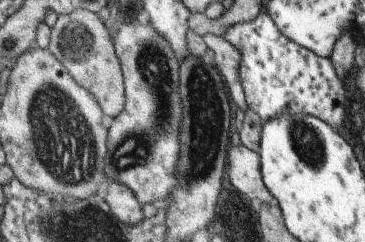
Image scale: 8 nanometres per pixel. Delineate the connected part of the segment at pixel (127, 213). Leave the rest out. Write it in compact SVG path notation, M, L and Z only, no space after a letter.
M108 181L104 201L110 207L112 217L116 217L124 225L136 225L142 221L144 215L140 203L132 195L132 191L116 181Z

